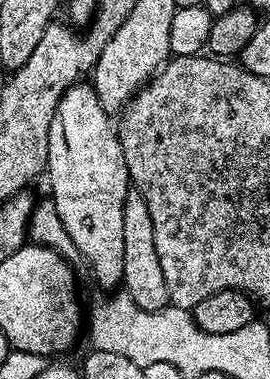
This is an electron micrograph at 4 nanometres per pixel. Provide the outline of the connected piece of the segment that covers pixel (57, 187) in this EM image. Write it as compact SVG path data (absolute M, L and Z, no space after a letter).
M80 81L73 86L61 97L57 109L53 113L53 121L49 125L49 153L47 154L46 178L51 178L51 191L49 198L56 203L57 212L61 217L65 230L72 238L73 245L78 249L82 262L87 262L91 266L91 271L95 274L96 279L103 287L119 287L123 282L123 270L125 269L125 197L129 190L129 180L127 178L127 166L125 165L125 153L121 149L118 130L113 126L112 116L107 114L101 101L97 97L94 86L90 82Z

